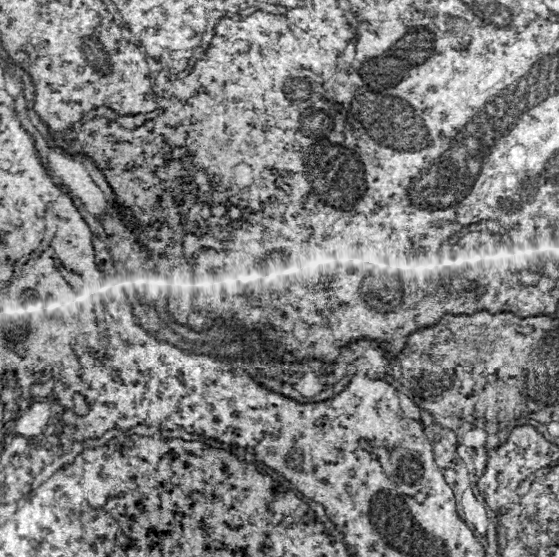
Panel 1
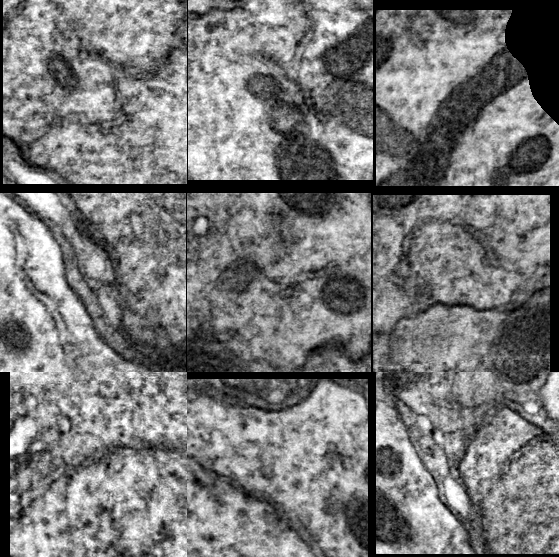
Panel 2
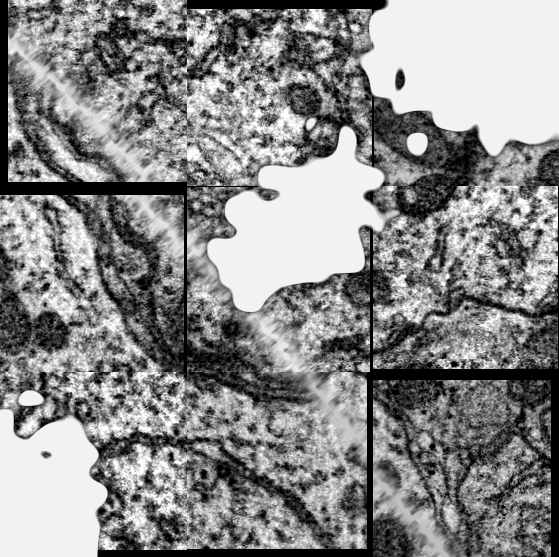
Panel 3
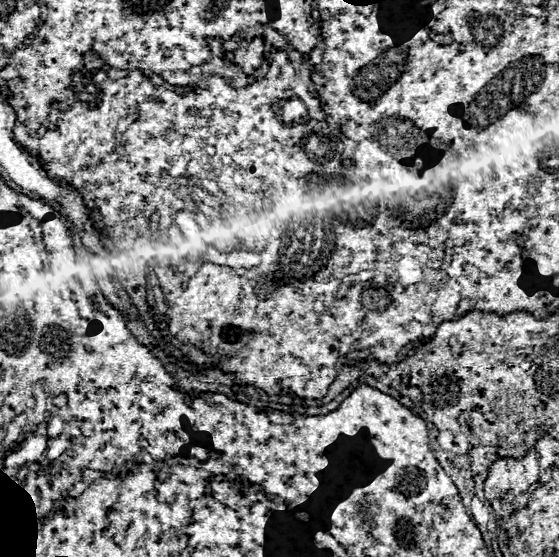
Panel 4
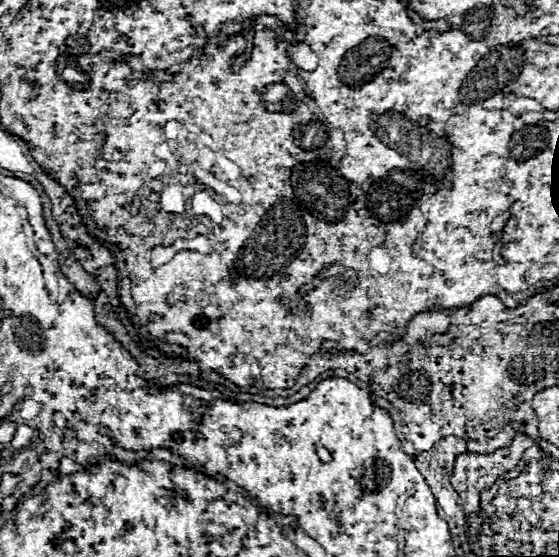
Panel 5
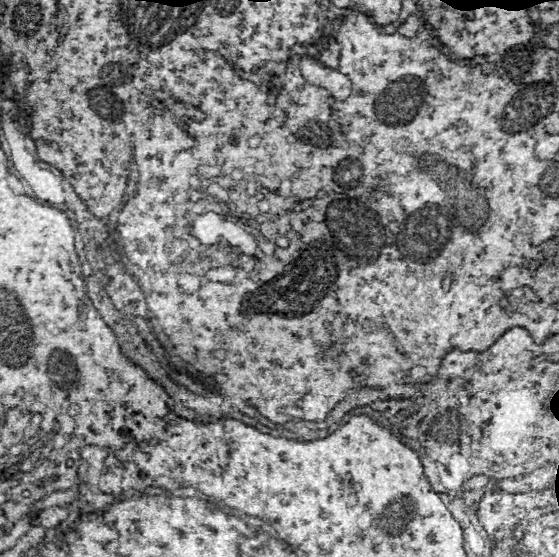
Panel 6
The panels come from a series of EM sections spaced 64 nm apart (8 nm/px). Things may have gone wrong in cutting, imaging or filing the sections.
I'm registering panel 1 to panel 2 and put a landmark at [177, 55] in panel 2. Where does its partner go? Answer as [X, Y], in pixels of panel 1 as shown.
[215, 53]

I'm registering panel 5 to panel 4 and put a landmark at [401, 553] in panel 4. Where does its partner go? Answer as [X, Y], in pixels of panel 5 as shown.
[368, 542]

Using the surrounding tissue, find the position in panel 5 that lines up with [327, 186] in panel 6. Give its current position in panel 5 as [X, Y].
[294, 153]

